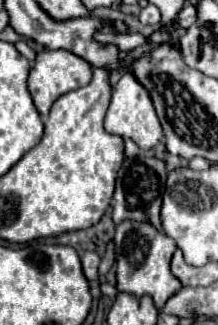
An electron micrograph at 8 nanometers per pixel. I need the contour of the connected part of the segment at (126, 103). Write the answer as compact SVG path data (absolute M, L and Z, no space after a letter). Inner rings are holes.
M124 73L120 77L120 81L112 93L112 101L110 101L108 113L104 117L104 129L108 133L120 135L122 139L132 139L142 151L152 149L162 139L162 127L156 117L150 95L146 93L146 89L142 89L142 85L138 85L138 81L134 81L134 77L130 77L130 73Z

